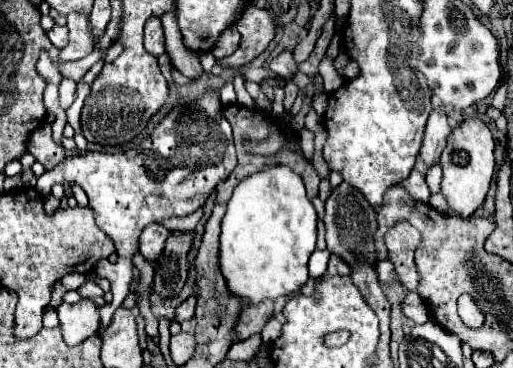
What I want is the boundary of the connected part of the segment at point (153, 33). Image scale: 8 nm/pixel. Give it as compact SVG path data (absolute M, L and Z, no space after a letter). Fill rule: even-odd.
M151 18L149 26L145 26L145 50L153 56L161 56L165 52L165 36L159 18Z

